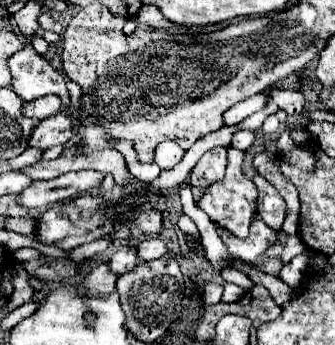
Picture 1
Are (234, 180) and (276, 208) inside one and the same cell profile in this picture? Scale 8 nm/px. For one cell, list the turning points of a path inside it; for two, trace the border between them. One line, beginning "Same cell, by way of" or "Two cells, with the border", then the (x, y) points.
Two cells, with the border (253, 180), (256, 183), (259, 192), (257, 199), (257, 215)

